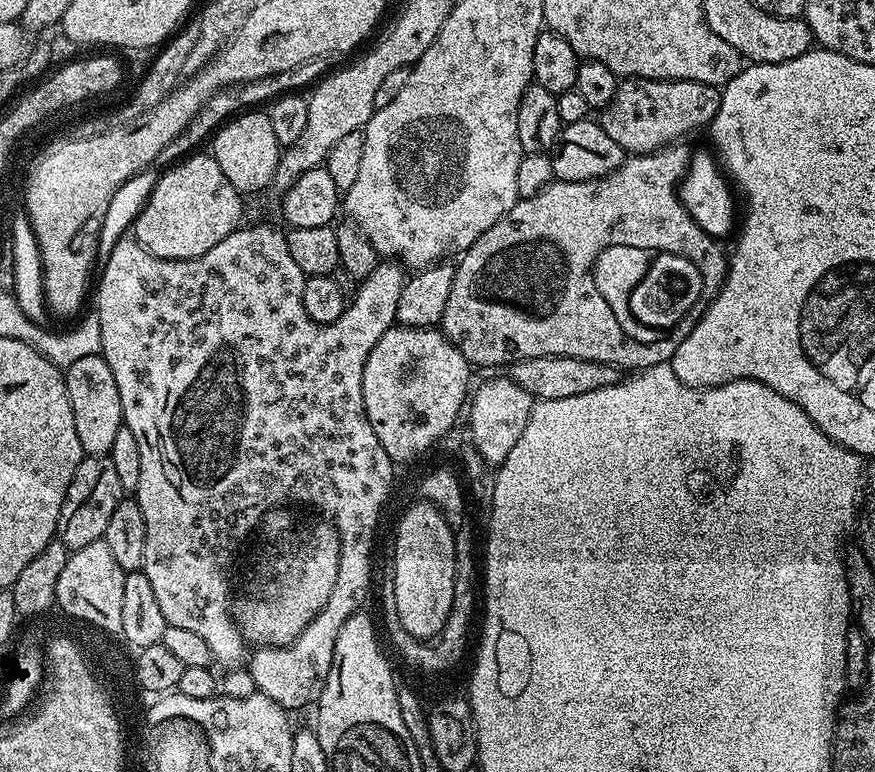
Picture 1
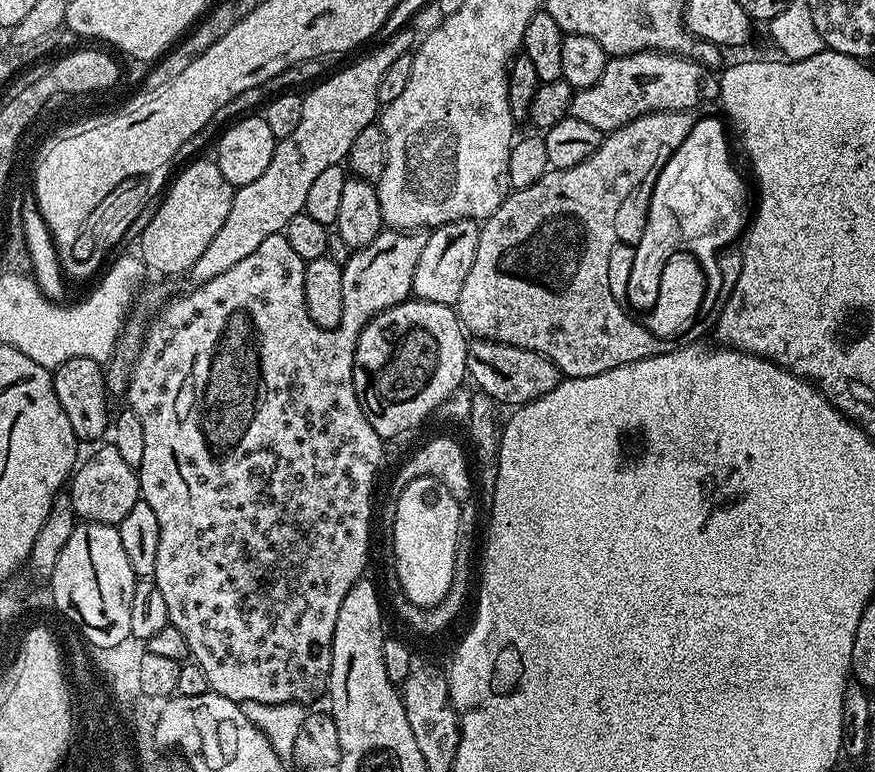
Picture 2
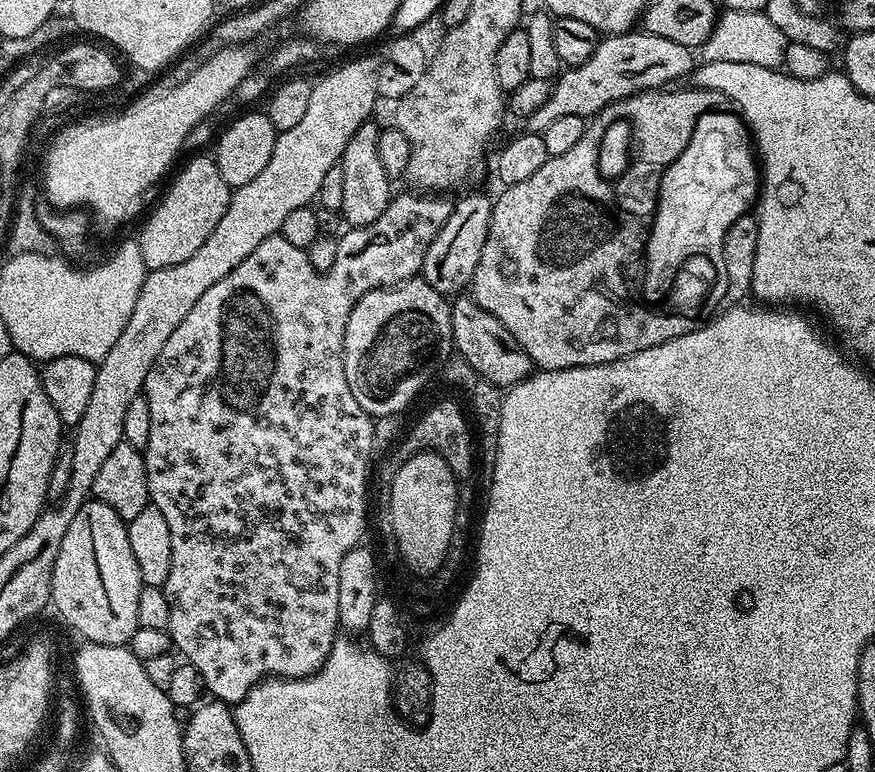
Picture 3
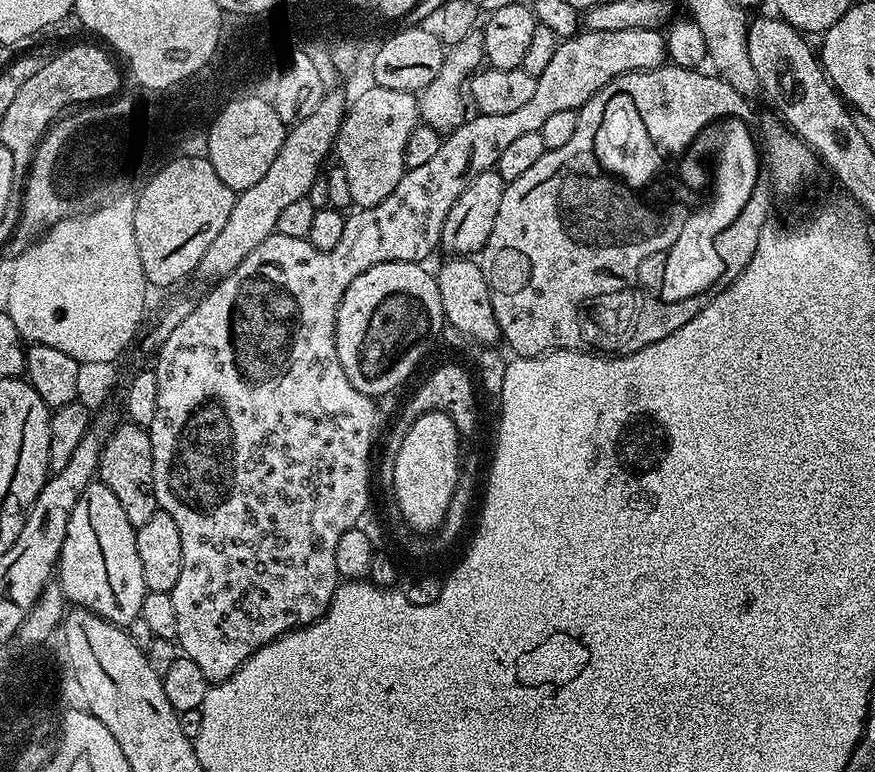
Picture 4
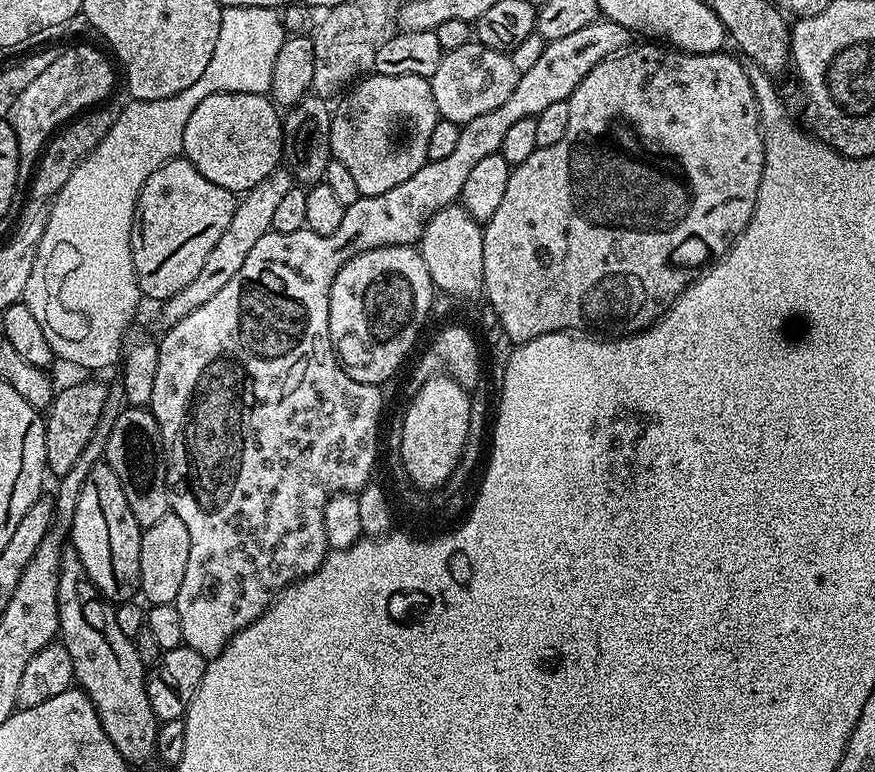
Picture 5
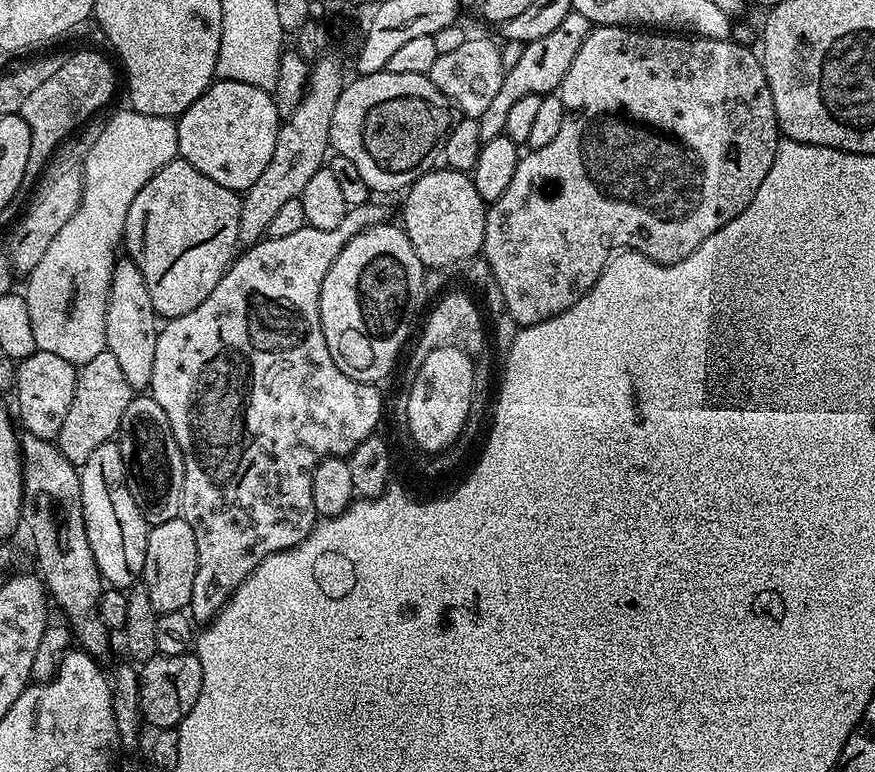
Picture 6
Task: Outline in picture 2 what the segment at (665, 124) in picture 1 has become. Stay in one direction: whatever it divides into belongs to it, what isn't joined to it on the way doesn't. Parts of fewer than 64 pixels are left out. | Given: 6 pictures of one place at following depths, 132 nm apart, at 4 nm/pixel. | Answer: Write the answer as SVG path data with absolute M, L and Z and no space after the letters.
M635 52L629 56L611 57L606 70L602 70L602 78L598 78L594 86L573 91L570 115L607 134L648 112L690 112L699 109L699 104L707 100L716 102L719 99L719 75L706 65L674 52Z

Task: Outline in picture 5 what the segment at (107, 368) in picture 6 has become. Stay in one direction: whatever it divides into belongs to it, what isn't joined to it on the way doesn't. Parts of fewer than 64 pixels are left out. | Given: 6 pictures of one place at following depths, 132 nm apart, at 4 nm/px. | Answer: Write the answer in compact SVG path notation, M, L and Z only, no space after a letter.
M84 380L73 388L64 388L55 393L52 405L46 410L44 421L44 433L46 434L46 462L47 471L54 474L53 477L65 476L78 462L78 454L86 450L86 444L94 434L98 422L102 418L102 410L108 401L109 385L99 384L96 380Z

